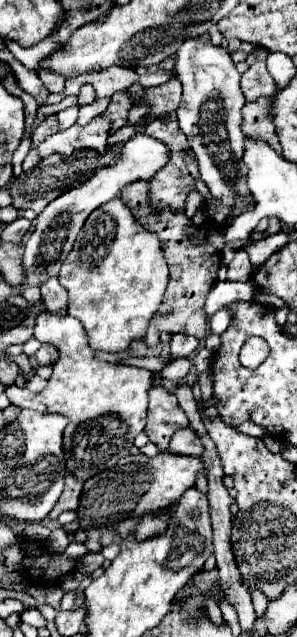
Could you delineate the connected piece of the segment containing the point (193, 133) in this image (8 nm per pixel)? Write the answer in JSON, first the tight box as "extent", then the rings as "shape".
{"extent":[175,37,251,207],"shape":[[[201,37],[183,41],[175,55],[175,73],[183,85],[183,99],[177,109],[179,127],[187,135],[187,141],[197,155],[201,179],[209,187],[211,195],[231,207],[235,203],[235,195],[251,195],[245,183],[247,167],[241,163],[245,139],[245,133],[241,131],[241,109],[245,97],[239,89],[239,73],[227,49],[203,41]]]}

